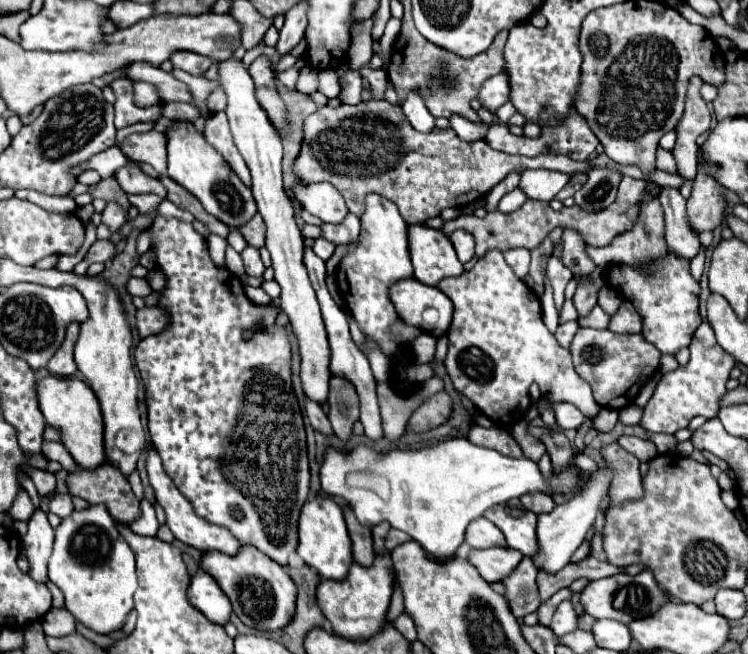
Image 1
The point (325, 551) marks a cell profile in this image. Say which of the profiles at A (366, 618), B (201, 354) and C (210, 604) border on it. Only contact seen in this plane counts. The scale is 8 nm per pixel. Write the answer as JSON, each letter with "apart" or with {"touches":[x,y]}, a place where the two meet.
{"A":{"touches":[339,579]},"B":{"touches":[297,526]},"C":"apart"}

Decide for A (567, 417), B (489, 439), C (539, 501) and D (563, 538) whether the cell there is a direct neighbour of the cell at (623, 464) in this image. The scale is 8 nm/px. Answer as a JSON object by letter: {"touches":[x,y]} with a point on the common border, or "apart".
{"A":"apart","B":"apart","C":"apart","D":{"touches":[612,475]}}

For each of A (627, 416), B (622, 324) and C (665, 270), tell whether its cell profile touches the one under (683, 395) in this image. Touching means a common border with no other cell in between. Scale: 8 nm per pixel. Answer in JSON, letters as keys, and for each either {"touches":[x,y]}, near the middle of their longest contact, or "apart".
{"A":{"touches":[640,417]},"B":"apart","C":{"touches":[693,334]}}

